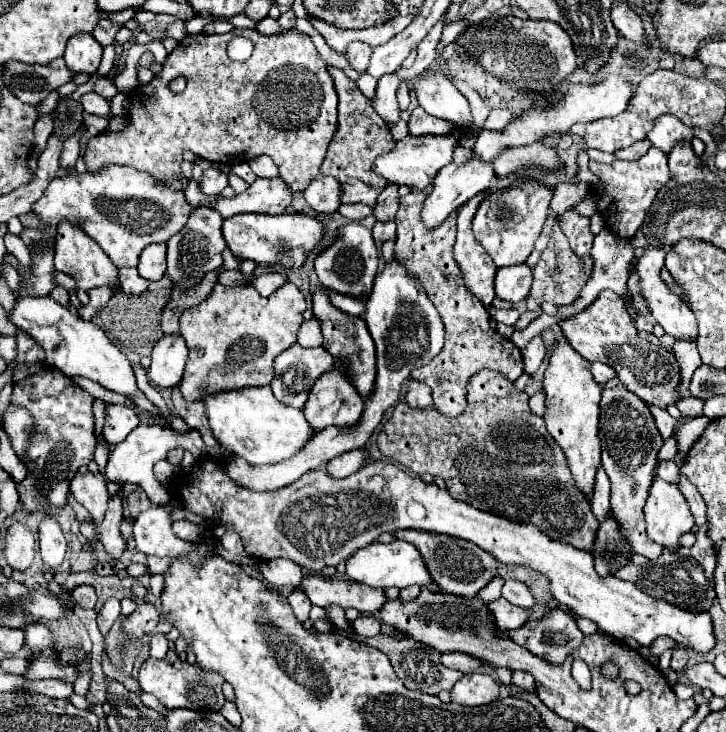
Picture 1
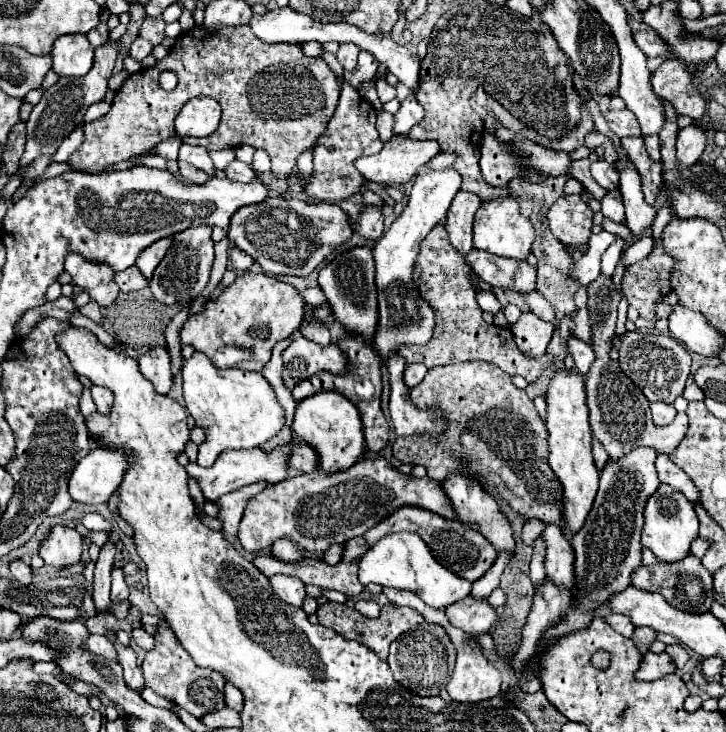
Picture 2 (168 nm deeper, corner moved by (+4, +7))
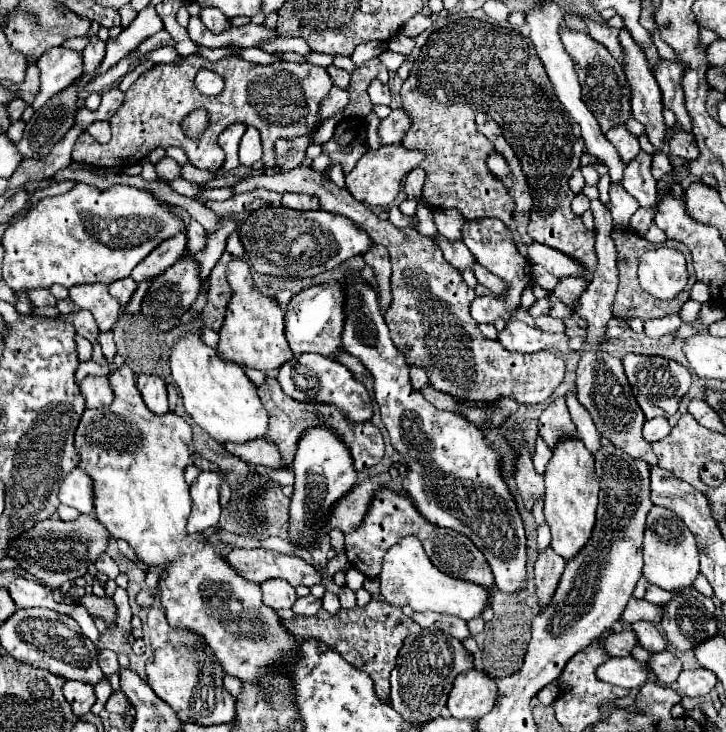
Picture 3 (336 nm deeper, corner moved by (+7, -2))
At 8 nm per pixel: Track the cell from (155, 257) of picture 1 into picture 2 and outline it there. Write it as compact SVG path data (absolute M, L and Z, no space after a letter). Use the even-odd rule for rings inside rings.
M162 238L162 240L154 242L150 248L146 248L146 250L138 256L136 266L140 268L140 272L144 274L146 280L150 280L154 268L160 264L160 260L162 260L162 256L168 252L170 244L172 244L172 238Z

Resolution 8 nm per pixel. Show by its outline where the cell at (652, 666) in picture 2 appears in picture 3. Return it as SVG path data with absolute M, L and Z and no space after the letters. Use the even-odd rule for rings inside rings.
M611 657L597 669L597 677L611 685L619 685L625 689L643 687L649 679L649 663L641 663L633 657Z

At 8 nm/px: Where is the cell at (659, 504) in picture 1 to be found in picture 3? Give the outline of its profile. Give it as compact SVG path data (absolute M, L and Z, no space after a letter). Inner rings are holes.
M655 505L647 515L647 527L645 527L645 541L643 541L643 575L649 579L649 583L659 585L665 591L675 591L693 585L697 573L699 573L699 555L697 555L697 539L687 529L687 525L675 517L671 509Z

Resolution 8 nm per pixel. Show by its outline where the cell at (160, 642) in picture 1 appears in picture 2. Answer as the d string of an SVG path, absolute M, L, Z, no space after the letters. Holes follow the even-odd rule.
M134 628L134 630L132 630L132 638L134 638L134 642L136 642L140 648L144 648L144 650L154 648L154 638L152 638L150 634L146 634L142 628Z

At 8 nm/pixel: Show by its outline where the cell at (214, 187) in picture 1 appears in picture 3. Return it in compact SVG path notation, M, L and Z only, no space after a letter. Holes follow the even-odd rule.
M171 157L161 159L161 161L155 165L155 169L157 169L157 173L159 173L159 177L161 177L163 181L175 181L175 179L181 177L181 165L179 165L175 159L171 159Z

